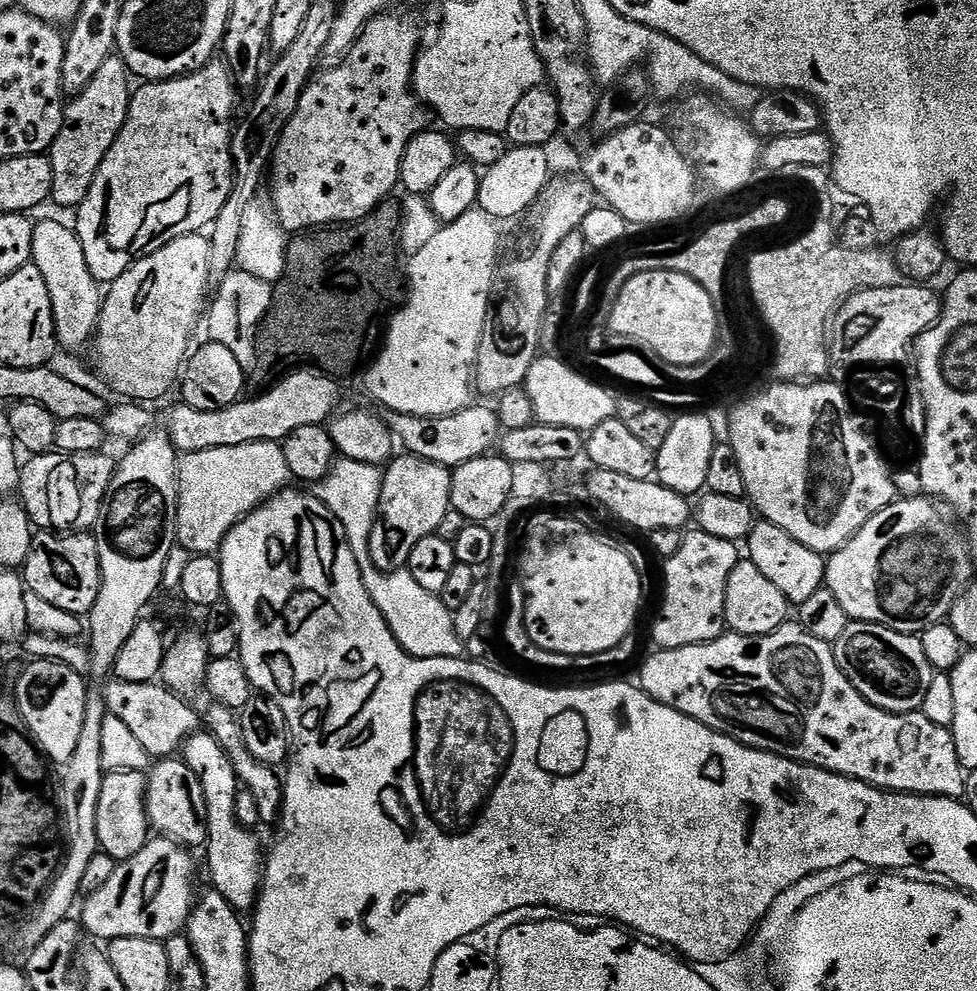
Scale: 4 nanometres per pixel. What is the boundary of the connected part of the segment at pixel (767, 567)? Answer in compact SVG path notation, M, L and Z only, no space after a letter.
M761 519L756 522L749 530L746 545L747 559L752 560L754 566L758 566L758 570L762 570L762 574L766 574L766 578L770 578L770 582L774 582L778 590L782 590L782 594L786 594L789 605L798 606L806 602L806 598L811 598L814 590L825 587L825 557L802 546L802 542L790 538L786 530L774 526L770 521Z

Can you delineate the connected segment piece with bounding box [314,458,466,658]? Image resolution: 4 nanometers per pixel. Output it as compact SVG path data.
M340 458L333 463L328 475L315 485L314 495L336 515L338 522L342 522L342 526L346 530L346 538L348 539L350 550L354 550L354 558L360 567L360 573L364 579L366 590L370 594L374 606L378 606L382 618L386 618L386 622L390 626L394 638L400 643L400 647L405 648L410 655L417 656L418 658L463 657L465 655L464 648L466 648L465 641L460 640L458 634L454 634L453 613L440 601L439 595L430 590L425 590L406 570L398 572L378 571L370 558L370 554L368 553L370 534L376 521L376 513L380 510L380 495L382 494L383 481L383 471L377 465Z

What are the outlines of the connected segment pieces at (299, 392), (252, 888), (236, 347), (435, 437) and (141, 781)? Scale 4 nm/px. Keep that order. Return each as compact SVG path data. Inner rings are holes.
M292 370L267 390L256 394L253 400L241 398L235 404L218 410L198 410L189 404L177 403L177 408L168 416L166 431L173 448L180 454L222 446L242 446L250 442L282 442L294 434L294 430L302 430L302 426L324 426L331 421L340 400L340 388L336 384L339 383L333 377L316 370Z
M207 730L198 731L184 741L182 759L186 766L199 776L202 793L205 795L205 822L208 825L206 851L208 850L208 876L212 879L211 887L218 894L222 894L222 898L226 898L226 902L230 902L230 906L235 908L237 912L241 914L251 913L256 907L256 899L260 896L266 852L265 849L260 849L260 840L255 836L257 833L251 828L244 828L242 822L238 822L236 817L236 799L242 787L239 778L236 777L236 768L230 762L226 750L222 750L222 746Z
M233 270L226 279L219 281L217 288L220 289L217 292L215 289L214 299L206 312L207 339L226 346L226 350L238 358L238 366L251 370L256 366L256 334L272 301L273 285L262 282L262 278L254 278L254 274Z
M479 402L454 414L445 416L411 416L401 412L388 412L386 416L388 428L409 456L426 458L426 462L434 462L446 469L462 466L462 462L470 462L479 456L487 456L497 447L502 435L500 419L495 407Z
M143 771L108 772L104 777L102 794L98 798L98 842L100 851L117 862L129 860L138 854L138 850L142 850L150 839L146 794L146 776Z

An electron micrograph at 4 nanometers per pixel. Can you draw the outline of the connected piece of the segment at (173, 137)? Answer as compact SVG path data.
M213 62L174 80L154 80L139 86L132 93L128 117L118 138L114 138L114 146L110 146L102 166L98 166L90 194L74 212L74 231L82 242L86 266L104 286L111 285L137 260L174 242L174 238L211 229L232 189L232 130L238 85L227 64Z

